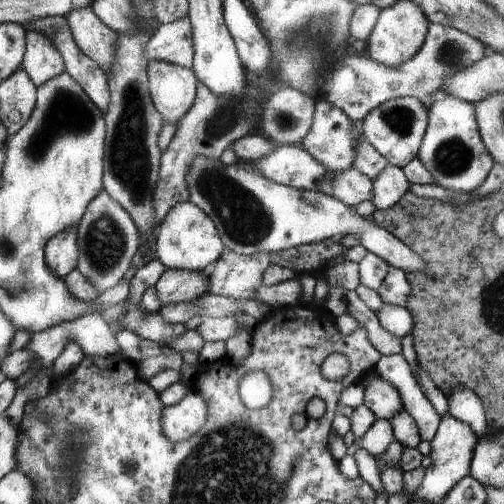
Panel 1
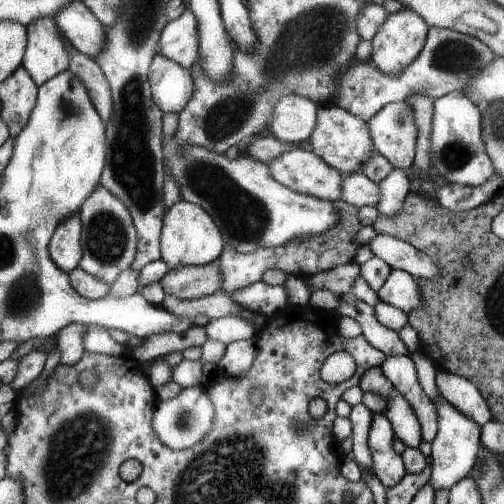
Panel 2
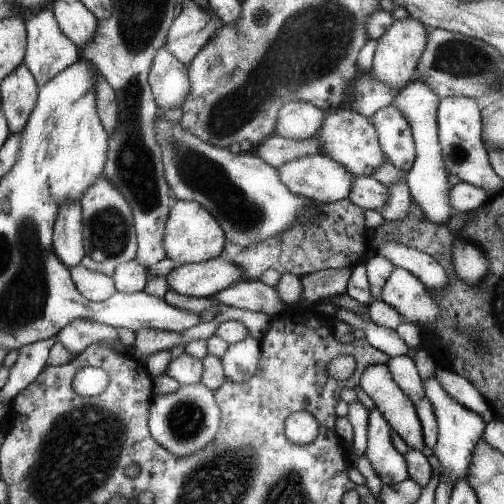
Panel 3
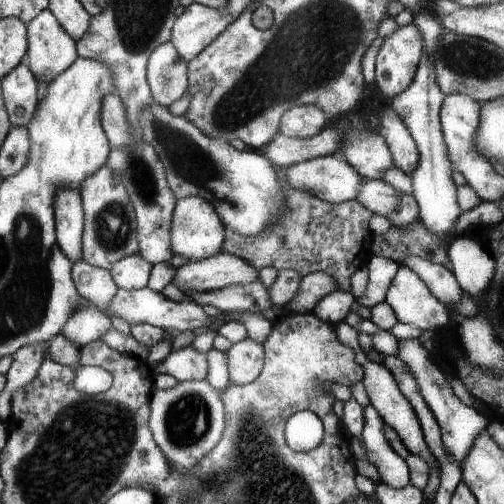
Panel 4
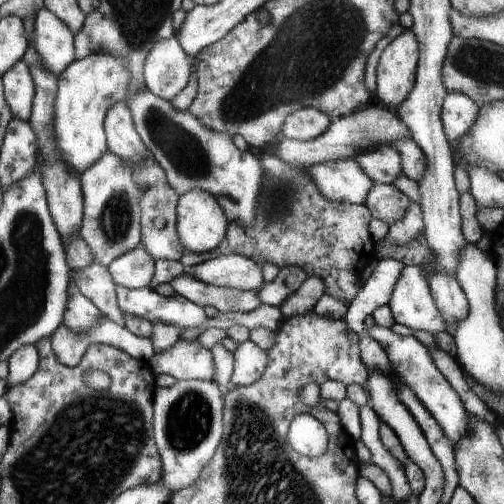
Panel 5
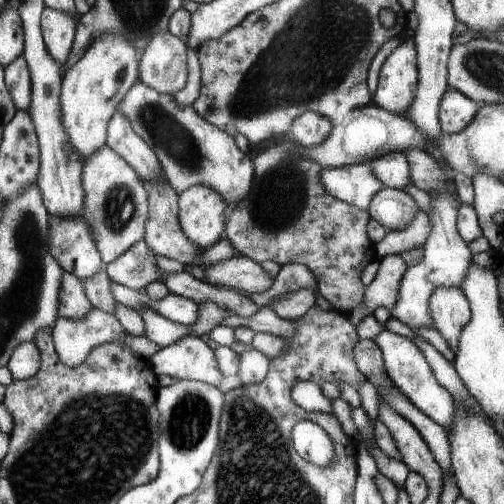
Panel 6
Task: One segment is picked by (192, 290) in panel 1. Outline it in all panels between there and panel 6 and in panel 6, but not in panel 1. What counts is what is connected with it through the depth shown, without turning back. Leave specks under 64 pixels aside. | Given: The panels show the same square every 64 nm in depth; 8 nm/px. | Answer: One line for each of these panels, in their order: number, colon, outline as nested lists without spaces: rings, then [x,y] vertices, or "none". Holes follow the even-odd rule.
2: [[[213,264],[175,268],[161,278],[161,288],[167,296],[181,300],[213,296],[221,288],[221,270]]]
3: [[[221,254],[219,258],[207,262],[177,266],[165,278],[169,290],[179,292],[181,296],[211,298],[219,290],[241,282],[243,272],[229,258],[225,258],[225,254]]]
4: [[[219,252],[207,260],[187,262],[177,268],[173,278],[173,288],[179,290],[199,290],[211,292],[227,286],[247,286],[259,282],[259,270],[249,266],[247,260],[239,256],[229,256]]]
5: [[[233,252],[225,256],[215,256],[199,266],[187,268],[187,274],[207,286],[217,286],[217,288],[259,292],[265,286],[263,268],[251,262],[251,258],[237,256]]]
6: [[[241,256],[221,264],[203,266],[203,272],[211,284],[229,286],[231,290],[243,290],[249,294],[263,294],[275,282],[275,278],[269,276],[257,262]]]

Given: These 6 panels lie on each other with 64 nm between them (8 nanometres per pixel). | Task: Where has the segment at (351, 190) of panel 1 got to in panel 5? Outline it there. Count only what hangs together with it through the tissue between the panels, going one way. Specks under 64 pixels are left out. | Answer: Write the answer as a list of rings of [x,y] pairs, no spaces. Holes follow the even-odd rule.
[[[375,184],[365,198],[365,206],[369,208],[373,220],[383,220],[389,226],[395,226],[407,212],[411,200],[399,190],[385,184]]]

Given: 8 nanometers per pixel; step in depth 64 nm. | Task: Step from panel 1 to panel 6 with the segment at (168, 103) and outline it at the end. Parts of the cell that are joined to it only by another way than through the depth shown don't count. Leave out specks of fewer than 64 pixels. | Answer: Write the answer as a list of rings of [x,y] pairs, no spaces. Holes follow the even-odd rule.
[[[155,34],[143,54],[139,54],[139,82],[145,82],[159,94],[175,94],[187,82],[187,44],[179,38]]]

